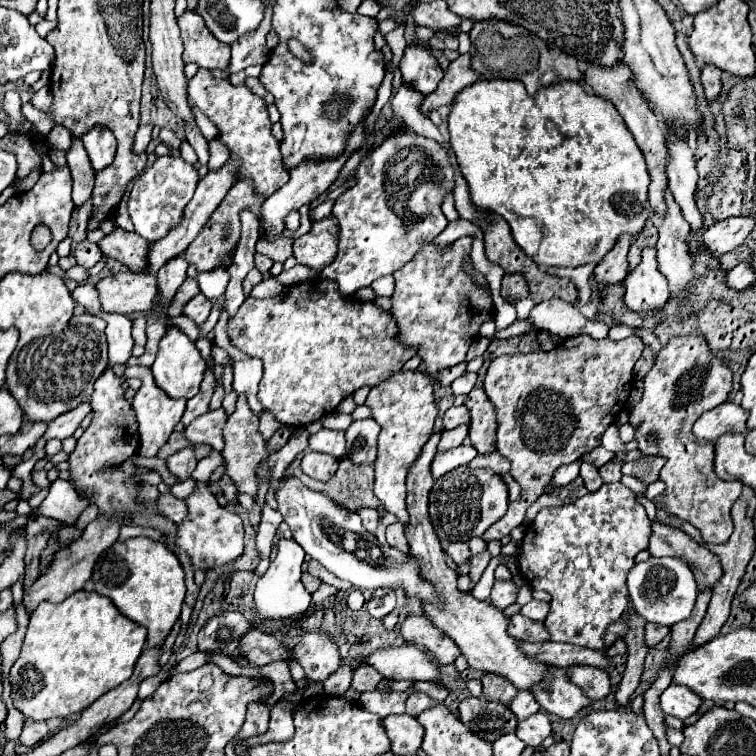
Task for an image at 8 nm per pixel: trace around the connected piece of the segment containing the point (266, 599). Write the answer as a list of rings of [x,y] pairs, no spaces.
[[[279,540],[277,556],[271,560],[269,570],[263,576],[259,576],[255,592],[253,592],[253,600],[255,600],[255,608],[259,616],[279,620],[279,618],[291,618],[291,616],[303,614],[309,608],[311,594],[301,584],[303,556],[305,552],[295,540]]]

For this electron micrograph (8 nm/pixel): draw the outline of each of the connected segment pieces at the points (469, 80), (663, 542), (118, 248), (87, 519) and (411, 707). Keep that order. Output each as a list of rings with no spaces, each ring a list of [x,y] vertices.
[[[461,54],[457,60],[453,60],[443,76],[443,80],[439,82],[437,90],[431,94],[431,96],[425,96],[423,102],[421,102],[421,110],[423,114],[427,114],[429,110],[435,110],[443,104],[451,104],[455,100],[455,96],[471,86],[475,82],[475,74],[471,72],[471,66],[469,66],[469,54]]]
[[[651,520],[649,548],[651,556],[675,556],[681,558],[695,574],[699,590],[713,588],[721,576],[721,564],[715,554],[697,544],[683,530]]]
[[[115,228],[97,246],[103,252],[103,256],[111,256],[111,258],[127,264],[129,270],[133,270],[133,272],[145,270],[145,256],[147,256],[149,242],[143,240],[143,236],[139,236],[137,232],[127,232],[123,228]]]
[[[95,504],[89,505],[78,517],[75,528],[84,530],[86,526],[98,516],[98,508]]]
[[[411,692],[405,704],[407,704],[407,714],[409,714],[409,716],[417,716],[419,712],[423,712],[425,708],[429,708],[429,706],[435,704],[435,702],[433,702],[429,696],[423,696],[423,694],[419,694],[419,692]]]

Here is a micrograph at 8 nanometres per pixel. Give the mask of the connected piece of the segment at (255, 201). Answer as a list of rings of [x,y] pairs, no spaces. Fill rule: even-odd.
[[[247,180],[235,182],[233,188],[227,192],[225,200],[219,204],[219,208],[211,214],[211,218],[207,220],[207,224],[203,226],[203,230],[199,232],[199,236],[189,244],[189,248],[185,250],[185,258],[187,262],[195,264],[199,272],[207,272],[211,268],[217,266],[219,256],[227,254],[231,248],[235,248],[235,240],[239,240],[241,236],[241,224],[239,224],[239,210],[241,208],[255,208],[255,214],[259,216],[259,208],[261,208],[263,200],[259,200],[259,196],[255,196],[251,184],[247,184]]]

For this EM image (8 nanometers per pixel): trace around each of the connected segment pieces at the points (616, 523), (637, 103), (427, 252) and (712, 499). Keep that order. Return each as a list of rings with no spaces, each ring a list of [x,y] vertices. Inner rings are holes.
[[[613,482],[613,484],[603,484],[599,490],[595,492],[589,492],[585,494],[583,498],[579,498],[577,502],[573,504],[567,504],[567,506],[555,506],[555,508],[541,508],[537,518],[529,524],[531,530],[527,530],[523,542],[521,542],[521,550],[519,550],[519,556],[517,556],[517,564],[519,564],[519,574],[523,574],[523,578],[531,584],[531,588],[535,590],[547,590],[553,600],[551,600],[551,610],[545,618],[545,628],[551,636],[551,640],[555,642],[569,642],[569,644],[577,644],[577,646],[583,646],[583,648],[591,648],[591,650],[597,650],[597,652],[607,652],[607,646],[605,646],[605,632],[607,628],[617,622],[625,608],[627,608],[627,586],[625,586],[625,578],[627,578],[627,572],[633,568],[633,558],[647,548],[647,514],[645,514],[645,508],[635,500],[635,494],[625,488],[621,482]]]
[[[619,64],[615,68],[595,68],[589,66],[585,70],[585,84],[589,84],[593,88],[593,92],[605,100],[609,100],[617,112],[621,114],[625,126],[629,128],[629,132],[633,134],[639,150],[643,152],[645,160],[647,160],[647,168],[649,168],[649,176],[651,176],[651,186],[649,186],[649,206],[655,214],[665,216],[667,214],[667,204],[665,204],[665,190],[667,190],[667,162],[669,162],[669,152],[667,152],[667,144],[665,144],[665,132],[663,126],[659,122],[659,118],[651,112],[649,104],[643,100],[641,92],[635,90],[635,86],[629,82],[631,72],[625,64]]]
[[[463,236],[445,248],[427,244],[423,252],[417,252],[411,262],[393,274],[395,292],[391,296],[391,316],[397,322],[395,340],[417,348],[425,374],[431,378],[439,370],[463,362],[469,346],[479,336],[481,324],[495,316],[491,288],[477,284],[463,268],[469,260],[471,244],[473,236]]]
[[[679,336],[671,338],[661,348],[655,358],[655,366],[647,372],[643,382],[643,398],[631,410],[629,422],[637,426],[637,448],[645,456],[657,454],[665,458],[665,466],[661,468],[665,492],[657,498],[657,502],[667,502],[669,510],[677,518],[693,524],[705,542],[721,544],[733,532],[729,510],[739,498],[743,484],[725,482],[715,476],[713,444],[709,440],[695,438],[691,426],[703,412],[727,400],[731,390],[731,370],[711,354],[703,336]],[[651,434],[655,436],[655,442],[647,440]]]

